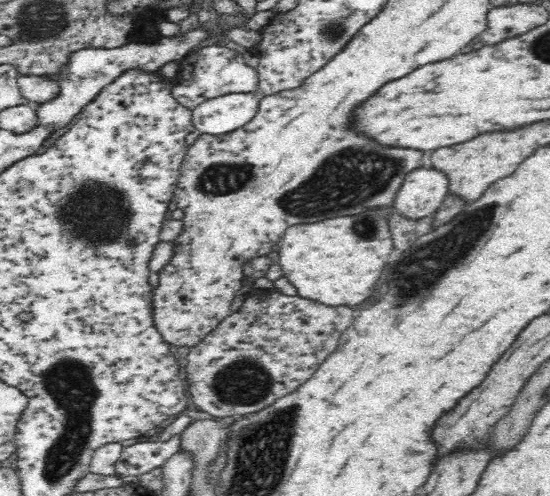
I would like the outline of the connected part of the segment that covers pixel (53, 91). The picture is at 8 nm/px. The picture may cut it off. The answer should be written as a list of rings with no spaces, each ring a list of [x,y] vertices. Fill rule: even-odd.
[[[19,75],[18,87],[23,97],[33,105],[45,104],[61,94],[61,81],[47,78],[47,75]]]

